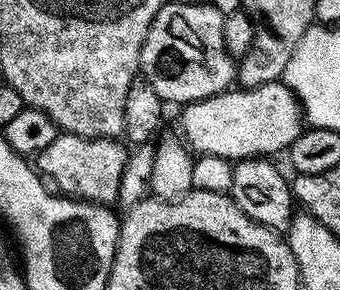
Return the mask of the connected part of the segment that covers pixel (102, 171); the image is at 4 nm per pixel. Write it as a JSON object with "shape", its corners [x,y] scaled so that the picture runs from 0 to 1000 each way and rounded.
{"shape":[[[179,455],[162,476],[162,490],[150,490],[150,503],[138,503],[103,545],[103,579],[124,610],[156,617],[153,645],[171,666],[188,669],[206,683],[232,690],[262,690],[274,703],[306,703],[332,710],[347,700],[344,672],[350,669],[350,634],[362,628],[362,593],[379,555],[379,524],[371,500],[353,479],[335,476],[244,476],[224,469],[206,455]]]}

